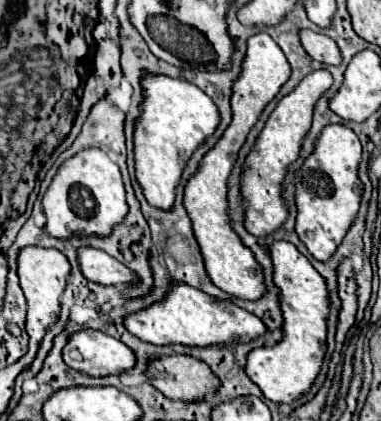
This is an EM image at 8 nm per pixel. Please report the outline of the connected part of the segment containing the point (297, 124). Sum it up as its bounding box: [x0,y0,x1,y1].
[241,69,333,237]

